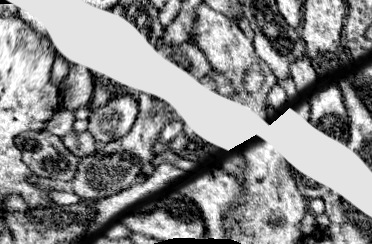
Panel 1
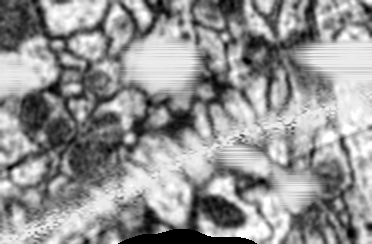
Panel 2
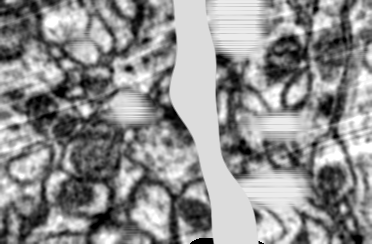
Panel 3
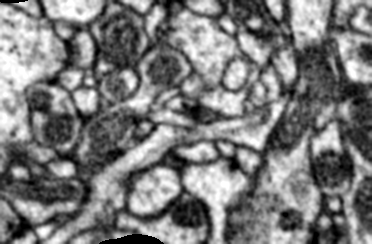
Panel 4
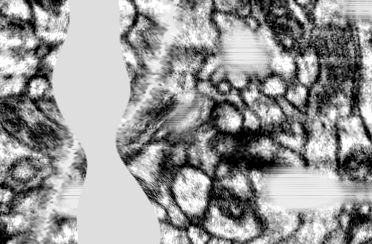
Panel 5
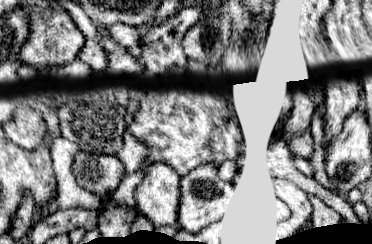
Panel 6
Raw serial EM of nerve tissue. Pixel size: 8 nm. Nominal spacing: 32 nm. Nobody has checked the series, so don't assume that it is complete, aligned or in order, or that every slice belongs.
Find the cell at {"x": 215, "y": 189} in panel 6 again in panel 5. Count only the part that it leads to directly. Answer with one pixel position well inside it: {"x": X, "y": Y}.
{"x": 231, "y": 214}

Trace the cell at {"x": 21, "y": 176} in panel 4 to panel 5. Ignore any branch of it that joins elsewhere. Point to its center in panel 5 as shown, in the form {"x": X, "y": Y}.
{"x": 2, "y": 194}

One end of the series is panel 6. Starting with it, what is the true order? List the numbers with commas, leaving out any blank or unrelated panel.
6, 3, 2, 5, 1, 4

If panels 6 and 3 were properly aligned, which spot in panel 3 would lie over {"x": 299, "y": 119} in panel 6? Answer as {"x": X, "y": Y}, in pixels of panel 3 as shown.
{"x": 274, "y": 145}

